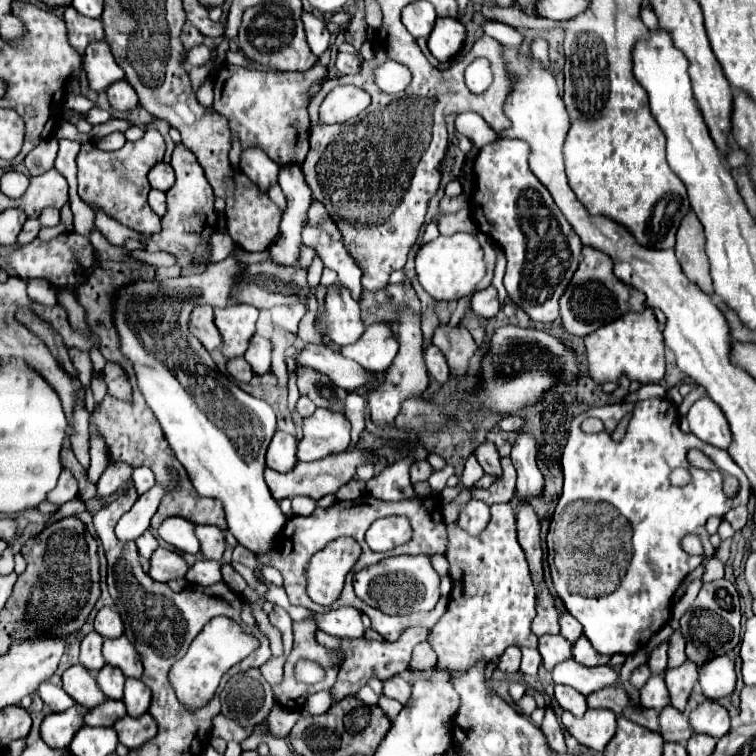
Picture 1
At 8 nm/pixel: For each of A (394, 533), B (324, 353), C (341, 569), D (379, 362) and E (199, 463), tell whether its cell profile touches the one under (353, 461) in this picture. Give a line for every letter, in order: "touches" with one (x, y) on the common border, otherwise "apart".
A: apart
B: apart
C: apart
D: apart
E: touches (268, 486)

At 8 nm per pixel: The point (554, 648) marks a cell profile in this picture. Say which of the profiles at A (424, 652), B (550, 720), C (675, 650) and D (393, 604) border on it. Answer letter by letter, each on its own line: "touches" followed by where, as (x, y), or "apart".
A: apart
B: apart
C: apart
D: apart

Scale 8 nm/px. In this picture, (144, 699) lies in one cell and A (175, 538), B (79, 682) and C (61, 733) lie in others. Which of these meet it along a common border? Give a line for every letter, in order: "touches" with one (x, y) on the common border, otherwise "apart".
A: apart
B: apart
C: apart

